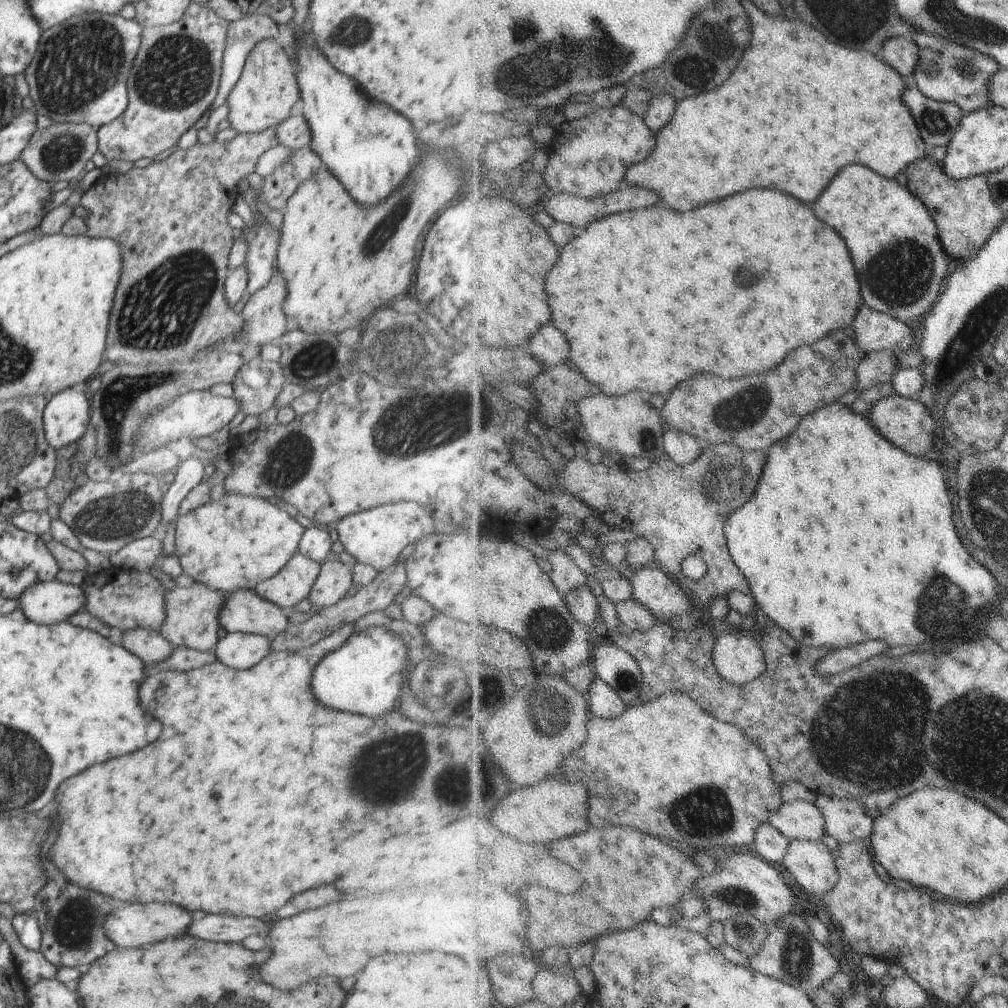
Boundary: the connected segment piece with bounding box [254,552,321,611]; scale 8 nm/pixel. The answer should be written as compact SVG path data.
M296 552L276 576L259 582L254 591L288 611L306 598L321 570L321 563Z

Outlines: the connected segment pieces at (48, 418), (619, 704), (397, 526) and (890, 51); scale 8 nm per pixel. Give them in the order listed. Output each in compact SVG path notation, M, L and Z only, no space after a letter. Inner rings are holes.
M72 387L48 397L43 410L43 430L48 444L60 450L76 444L88 430L91 402L80 387Z
M599 676L590 690L592 696L593 715L600 718L618 718L622 716L628 706L617 689L612 688L606 680Z
M395 502L394 504L384 504L364 512L357 512L350 516L345 516L337 522L335 526L338 538L350 554L358 563L372 566L374 570L382 571L399 563L400 552L415 544L424 534L422 524L420 524L420 506L414 502Z
M904 35L896 36L886 42L884 58L888 64L898 68L898 72L912 79L914 68L918 64L919 48L914 38Z

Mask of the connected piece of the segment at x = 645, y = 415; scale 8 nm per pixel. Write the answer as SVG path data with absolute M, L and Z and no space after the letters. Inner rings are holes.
M631 392L626 396L588 396L580 402L580 414L583 418L583 431L594 443L612 453L624 456L642 456L651 462L660 460L666 453L665 436L668 431L661 410L655 408L640 392Z

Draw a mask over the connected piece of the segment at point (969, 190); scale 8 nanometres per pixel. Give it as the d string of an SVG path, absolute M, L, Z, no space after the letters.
M922 157L920 160L915 160L914 164L907 170L908 172L908 186L914 192L914 196L918 197L926 208L930 210L930 216L937 223L937 231L940 233L942 246L945 248L946 254L948 254L950 260L962 262L970 262L974 260L978 253L988 239L994 232L1002 226L1003 221L1006 219L1006 215L992 202L992 194L988 190L987 176L974 176L974 178L966 178L966 180L952 180L944 174L945 170L943 165L934 162L932 158Z

